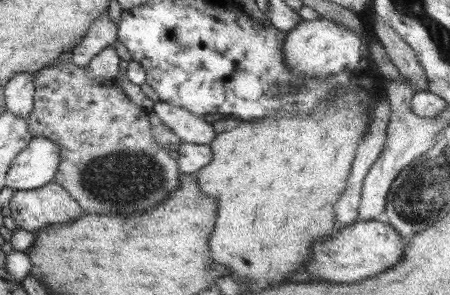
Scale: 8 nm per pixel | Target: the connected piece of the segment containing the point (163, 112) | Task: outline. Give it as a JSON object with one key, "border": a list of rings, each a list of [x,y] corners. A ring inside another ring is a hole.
{"border":[[[155,102],[153,112],[163,125],[169,127],[177,135],[182,143],[209,145],[217,136],[213,124],[169,102]]]}

